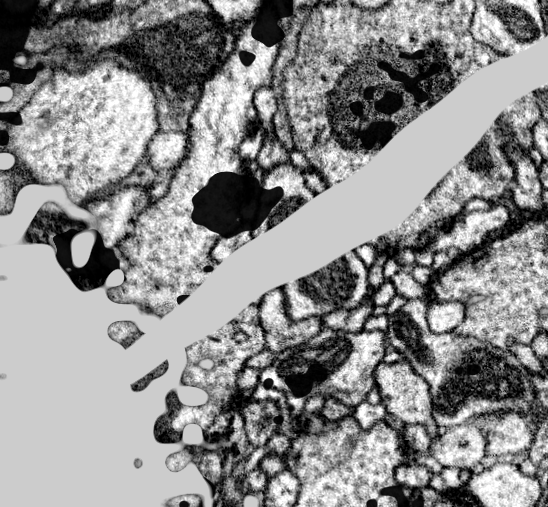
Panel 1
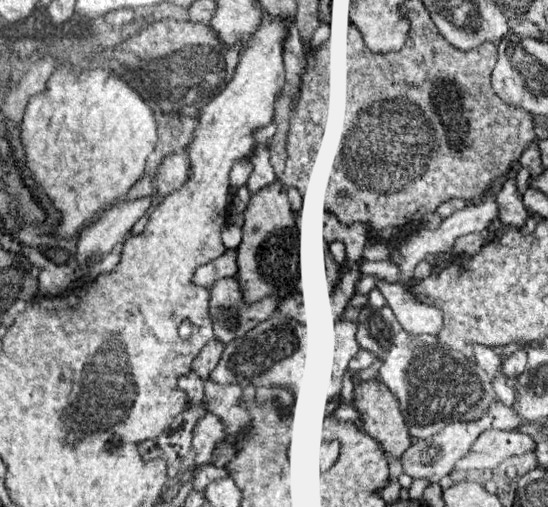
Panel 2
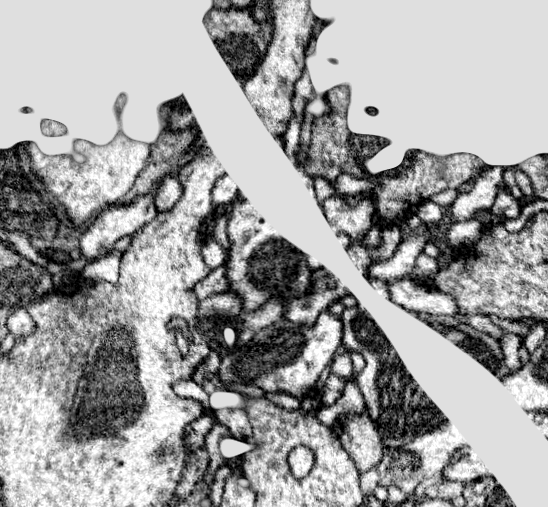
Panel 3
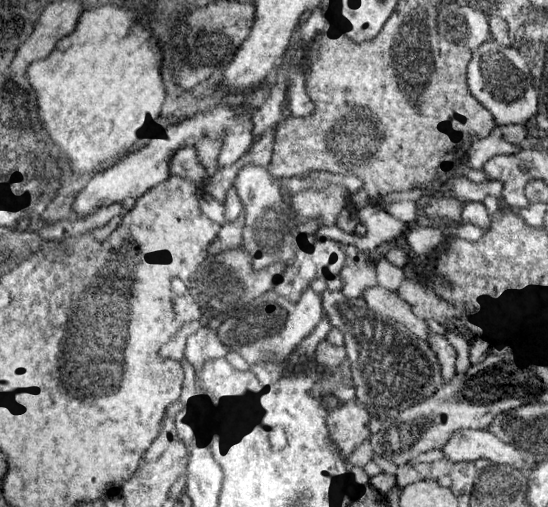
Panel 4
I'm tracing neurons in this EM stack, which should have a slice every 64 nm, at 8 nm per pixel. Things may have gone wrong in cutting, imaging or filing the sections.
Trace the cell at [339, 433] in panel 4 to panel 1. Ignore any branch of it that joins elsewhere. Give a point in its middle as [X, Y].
[407, 396]

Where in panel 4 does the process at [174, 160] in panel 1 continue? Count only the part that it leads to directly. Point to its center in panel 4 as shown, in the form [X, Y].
[185, 164]

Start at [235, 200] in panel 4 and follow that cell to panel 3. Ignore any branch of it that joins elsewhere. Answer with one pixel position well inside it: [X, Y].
[220, 232]

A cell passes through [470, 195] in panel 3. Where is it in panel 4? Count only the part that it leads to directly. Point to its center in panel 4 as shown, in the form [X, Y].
[465, 191]

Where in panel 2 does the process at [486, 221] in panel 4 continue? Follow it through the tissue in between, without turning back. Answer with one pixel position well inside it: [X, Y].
[511, 211]

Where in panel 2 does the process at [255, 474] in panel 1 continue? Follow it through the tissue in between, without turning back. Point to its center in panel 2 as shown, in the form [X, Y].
[195, 501]

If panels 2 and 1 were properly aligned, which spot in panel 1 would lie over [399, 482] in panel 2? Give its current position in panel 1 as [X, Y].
[435, 465]

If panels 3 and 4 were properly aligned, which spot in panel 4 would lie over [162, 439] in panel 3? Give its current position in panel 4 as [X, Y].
[134, 414]

